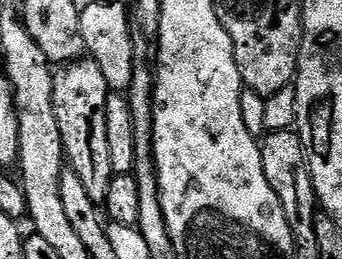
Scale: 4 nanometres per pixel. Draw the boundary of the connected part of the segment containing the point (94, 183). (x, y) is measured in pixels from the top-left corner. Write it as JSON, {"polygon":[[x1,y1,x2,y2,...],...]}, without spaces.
{"polygon":[[82,57,62,66,53,76,53,108,55,121,59,121,59,133,65,146,65,157,68,166,83,183,87,196,96,205,104,204,107,197,107,185,111,185,114,177,111,153,107,149,107,117,105,116,105,103,110,94,107,81,103,78,103,69,99,69,97,62,88,57]]}

